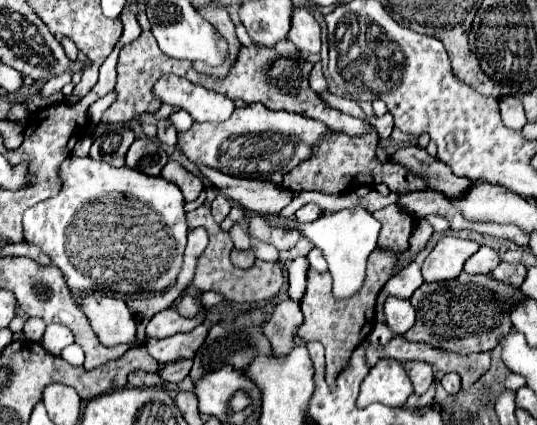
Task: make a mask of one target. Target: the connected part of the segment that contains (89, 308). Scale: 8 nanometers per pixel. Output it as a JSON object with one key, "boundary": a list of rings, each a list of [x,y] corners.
{"boundary":[[[80,294],[78,304],[82,304],[82,310],[88,316],[92,330],[104,346],[136,344],[136,320],[124,300]]]}

